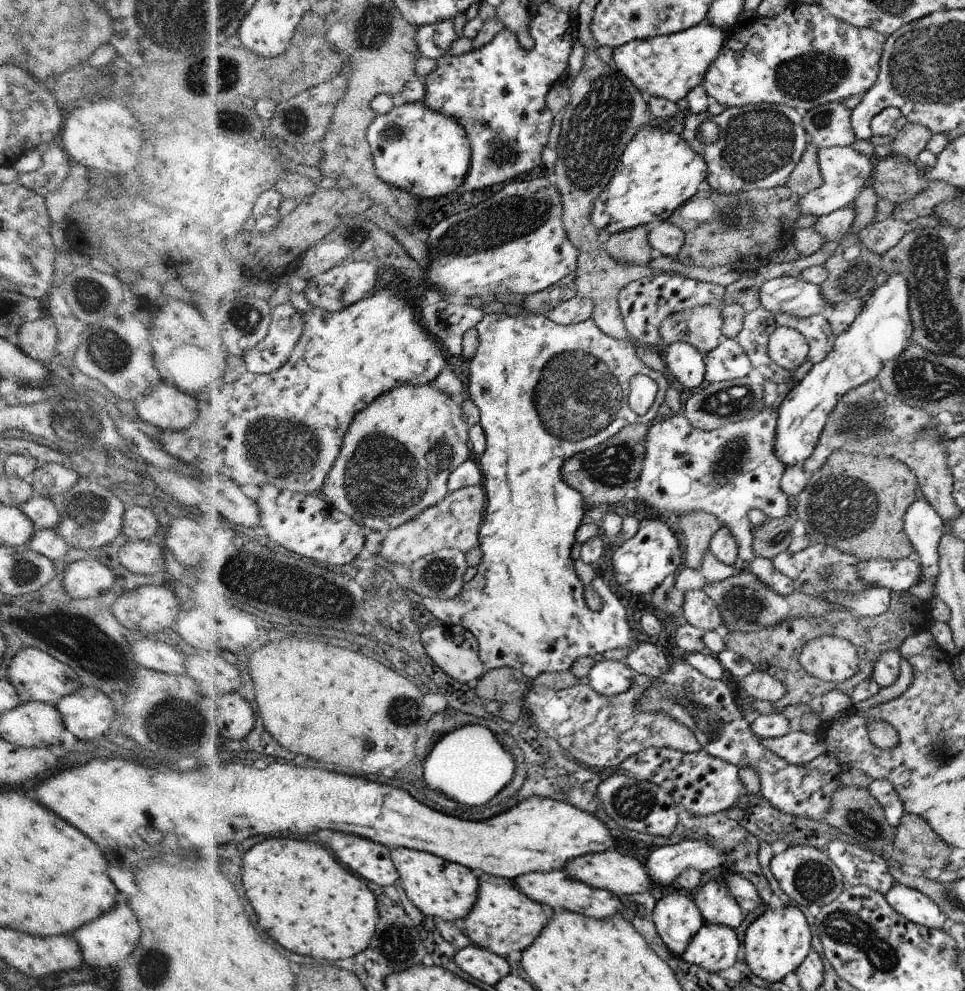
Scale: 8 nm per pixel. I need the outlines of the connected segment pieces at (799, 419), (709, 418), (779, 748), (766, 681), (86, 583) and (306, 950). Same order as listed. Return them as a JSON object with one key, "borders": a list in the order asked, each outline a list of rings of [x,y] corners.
{"borders":[[[[888,274],[888,279],[882,285],[877,286],[856,320],[847,331],[837,335],[832,352],[822,362],[813,364],[811,370],[802,378],[798,384],[791,389],[779,406],[778,436],[775,438],[775,451],[780,457],[780,462],[786,468],[801,465],[812,453],[815,452],[819,438],[822,436],[827,418],[831,416],[835,405],[848,394],[850,390],[858,388],[871,380],[877,378],[877,374],[890,361],[907,349],[910,345],[915,325],[911,319],[911,288],[904,274]]],[[[746,377],[717,383],[704,383],[697,393],[686,400],[683,415],[694,428],[711,431],[721,426],[754,418],[762,408],[766,408],[767,396],[761,384],[755,384]]],[[[799,729],[782,737],[760,738],[756,736],[756,738],[760,740],[764,748],[768,748],[792,765],[807,765],[808,762],[815,761],[821,754],[828,752],[824,741]]],[[[759,669],[743,676],[738,684],[752,700],[766,700],[773,704],[786,698],[789,689],[777,675],[770,675]]],[[[90,556],[70,563],[63,574],[66,592],[80,600],[106,594],[114,582],[113,570],[100,558]]],[[[268,838],[254,846],[244,858],[244,886],[252,900],[262,926],[288,950],[322,958],[322,960],[346,960],[368,950],[380,924],[378,896],[370,890],[368,883],[360,876],[344,868],[334,854],[318,842],[304,842],[296,838]]]]}

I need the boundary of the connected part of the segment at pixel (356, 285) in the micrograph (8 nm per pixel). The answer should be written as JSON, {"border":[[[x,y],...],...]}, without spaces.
{"border":[[[354,261],[338,265],[311,280],[305,288],[305,296],[313,306],[325,308],[330,312],[342,312],[345,308],[366,300],[374,293],[373,290],[380,278],[378,277],[380,265],[377,261]]]}

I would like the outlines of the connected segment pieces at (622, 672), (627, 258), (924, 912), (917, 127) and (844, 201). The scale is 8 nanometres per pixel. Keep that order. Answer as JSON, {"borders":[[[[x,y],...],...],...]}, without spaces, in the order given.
{"borders":[[[[606,659],[595,663],[584,681],[598,694],[616,696],[627,693],[635,685],[636,677],[627,663]]],[[[643,226],[623,233],[612,234],[604,243],[606,252],[612,260],[619,263],[634,264],[634,266],[647,266],[656,255],[649,243],[649,233]]],[[[898,884],[892,886],[892,890],[884,898],[896,911],[904,915],[904,918],[914,924],[933,929],[945,929],[944,924],[946,920],[949,921],[932,899],[916,889],[904,888]]],[[[906,122],[898,132],[895,132],[894,142],[890,144],[891,154],[900,156],[902,160],[917,163],[918,154],[926,149],[932,135],[932,132],[926,130],[922,124]]],[[[848,146],[819,148],[819,167],[824,184],[811,193],[801,196],[799,200],[800,214],[810,214],[820,218],[838,208],[852,206],[860,192],[870,184],[874,163],[875,158],[864,156]]]]}

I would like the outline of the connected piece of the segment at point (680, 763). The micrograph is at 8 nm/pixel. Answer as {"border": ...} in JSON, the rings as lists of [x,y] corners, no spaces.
{"border":[[[651,748],[630,757],[620,770],[634,774],[637,779],[656,783],[664,790],[676,794],[676,802],[682,810],[696,816],[716,814],[732,806],[738,800],[738,794],[744,793],[743,782],[738,776],[739,768],[702,750],[695,753],[683,753],[676,749]]]}

